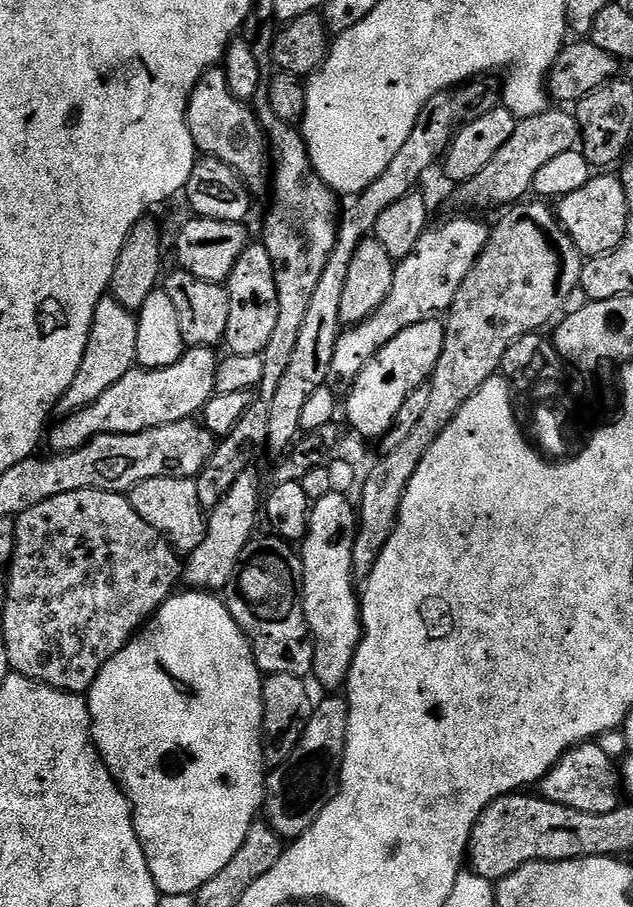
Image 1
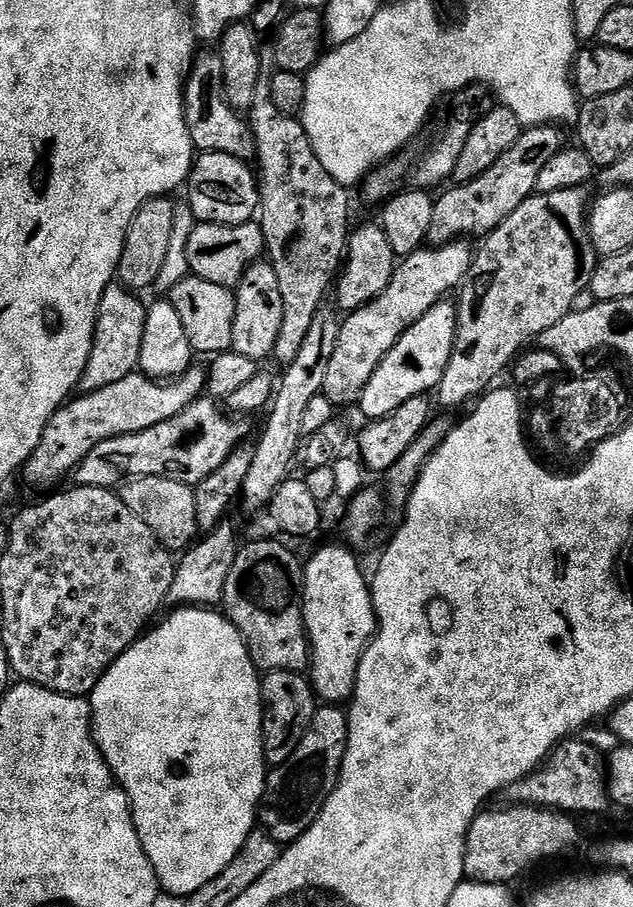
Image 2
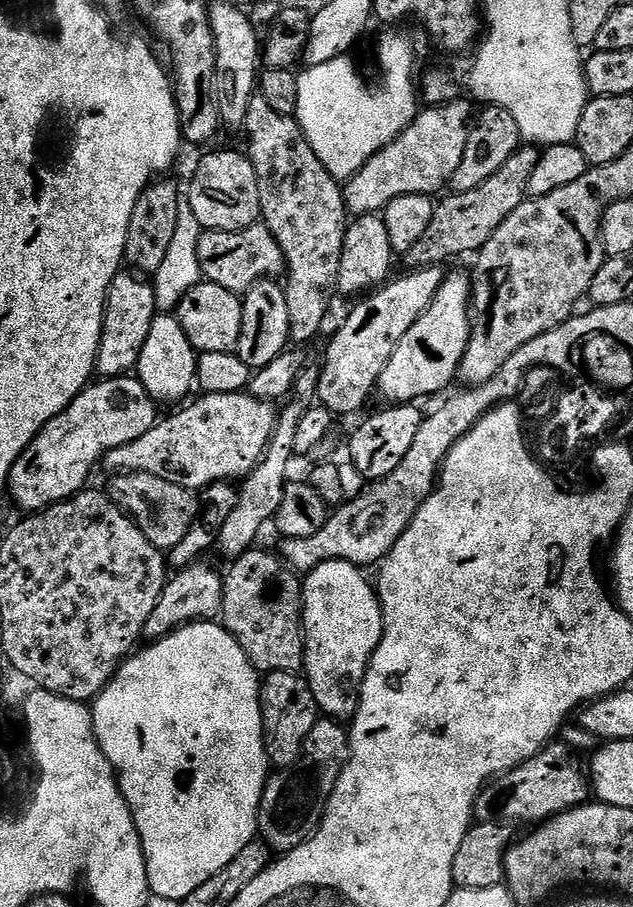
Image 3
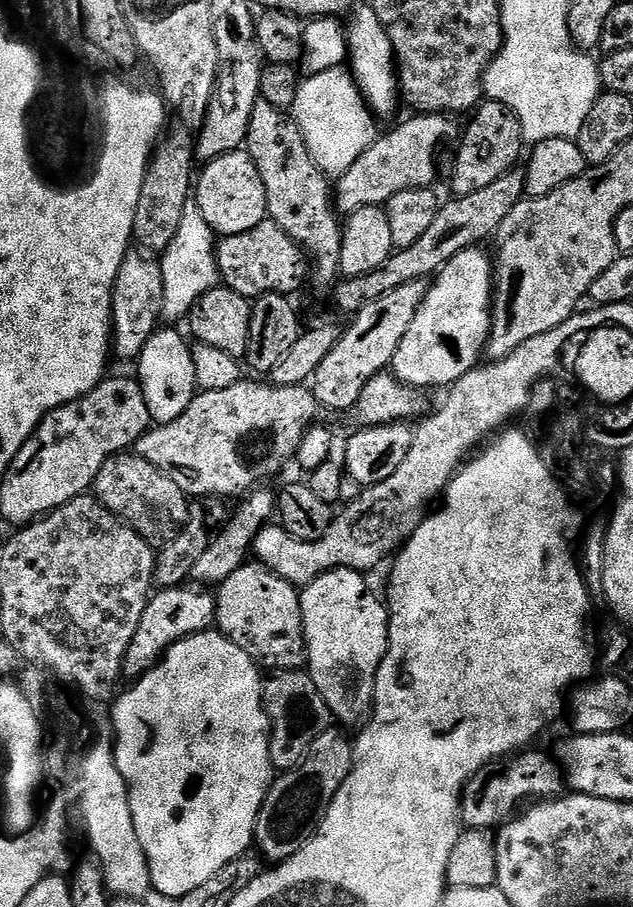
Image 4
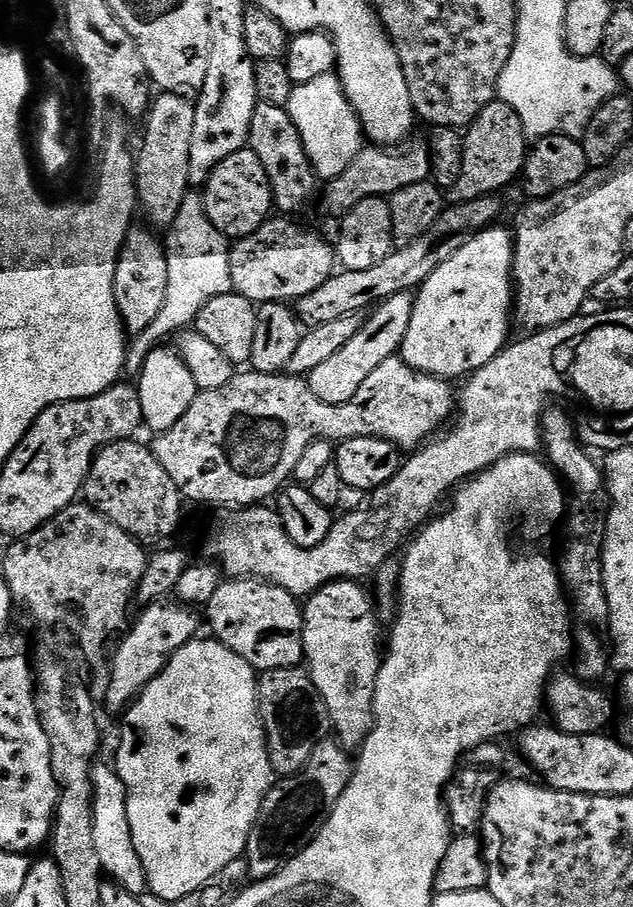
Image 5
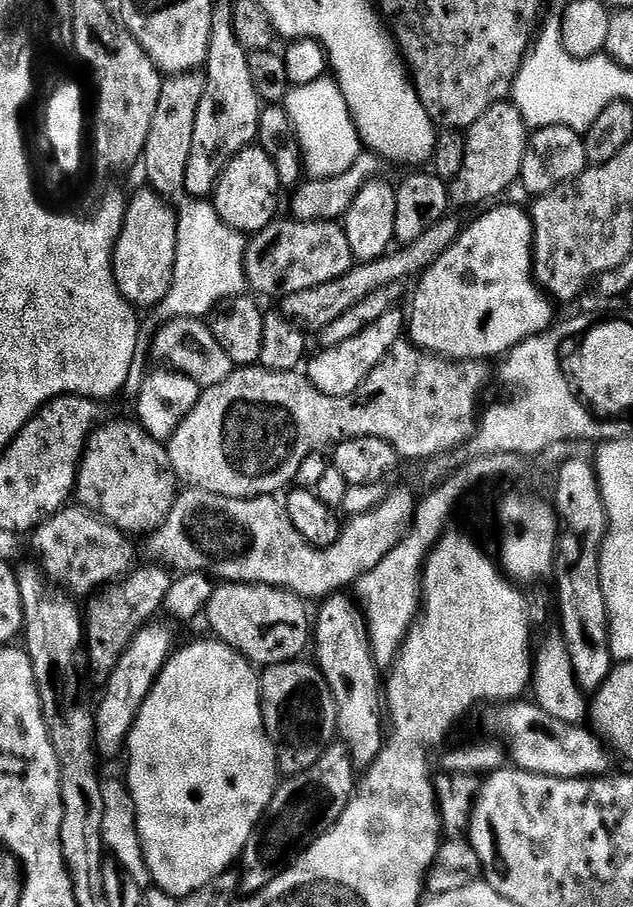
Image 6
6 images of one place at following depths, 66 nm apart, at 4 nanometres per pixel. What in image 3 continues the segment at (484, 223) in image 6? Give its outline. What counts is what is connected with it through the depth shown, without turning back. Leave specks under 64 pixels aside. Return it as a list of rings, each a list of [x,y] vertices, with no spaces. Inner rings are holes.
[[[449,271],[445,275],[438,294],[434,294],[434,302],[430,302],[426,314],[422,314],[422,318],[418,318],[418,322],[414,322],[414,326],[406,330],[406,338],[398,342],[398,350],[394,350],[386,370],[382,370],[378,392],[379,395],[384,395],[388,402],[420,402],[423,396],[432,396],[435,392],[442,391],[452,379],[457,379],[460,363],[468,349],[468,339],[472,336],[470,309],[473,283],[473,277],[469,273],[467,276],[464,272]]]

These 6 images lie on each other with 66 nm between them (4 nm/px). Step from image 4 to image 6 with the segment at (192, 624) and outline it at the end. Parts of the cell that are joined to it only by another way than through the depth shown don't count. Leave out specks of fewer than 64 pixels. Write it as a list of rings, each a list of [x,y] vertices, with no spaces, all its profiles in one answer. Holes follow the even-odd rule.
[[[160,622],[149,623],[147,628],[140,629],[130,646],[126,646],[122,658],[118,658],[118,666],[114,666],[114,670],[103,681],[104,693],[101,694],[100,701],[94,704],[96,750],[101,757],[116,756],[119,752],[121,755],[125,751],[128,735],[132,732],[150,690],[160,677],[161,670],[174,655],[177,644],[171,630],[156,623]]]

